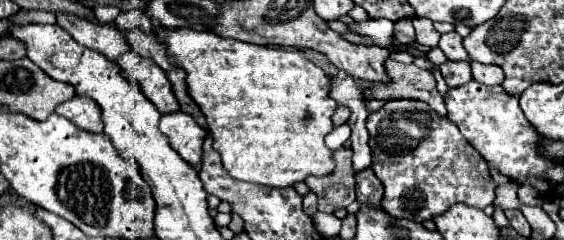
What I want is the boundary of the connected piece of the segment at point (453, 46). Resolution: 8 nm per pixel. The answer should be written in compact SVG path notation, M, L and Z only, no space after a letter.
M456 31L442 35L438 47L444 51L444 55L446 55L450 61L468 61L468 53L466 53L466 49L462 47L462 37L460 37Z

